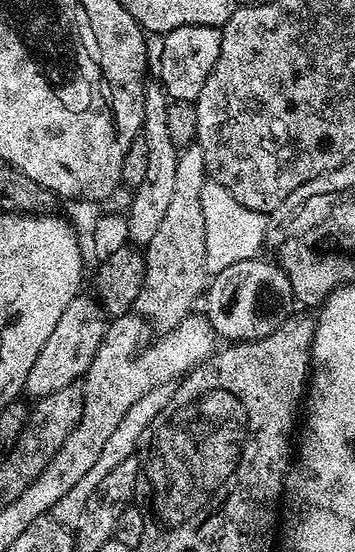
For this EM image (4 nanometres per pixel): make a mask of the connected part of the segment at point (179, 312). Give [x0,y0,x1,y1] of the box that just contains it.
[134,142,206,330]

